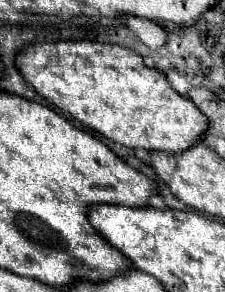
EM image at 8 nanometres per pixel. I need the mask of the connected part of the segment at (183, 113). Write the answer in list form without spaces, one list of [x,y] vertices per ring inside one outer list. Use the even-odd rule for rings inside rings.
[[[97,41],[27,45],[17,67],[35,91],[59,111],[129,149],[179,153],[201,143],[209,119],[191,99],[179,95],[159,69],[149,69],[133,49]]]

